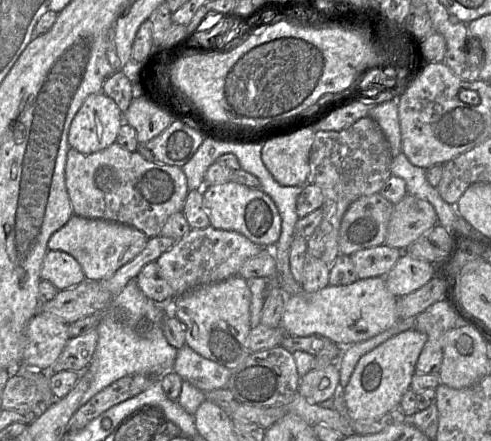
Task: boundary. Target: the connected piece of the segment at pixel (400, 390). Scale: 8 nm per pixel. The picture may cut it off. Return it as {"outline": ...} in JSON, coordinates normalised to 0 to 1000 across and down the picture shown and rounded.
{"outline":[[[833,746],[792,766],[729,819],[703,887],[703,914],[717,950],[733,959],[756,959],[815,925],[815,912],[835,882],[847,823],[870,773],[870,760]]]}

